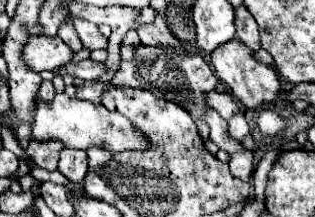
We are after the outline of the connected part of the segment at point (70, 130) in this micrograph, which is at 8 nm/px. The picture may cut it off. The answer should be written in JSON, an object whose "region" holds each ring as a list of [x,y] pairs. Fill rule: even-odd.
{"region":[[[66,93],[54,95],[52,101],[42,101],[36,97],[36,113],[32,117],[32,141],[62,141],[66,147],[72,149],[88,149],[88,147],[106,147],[108,151],[124,151],[124,149],[134,149],[134,147],[150,147],[134,127],[130,127],[130,121],[124,119],[124,115],[106,111],[102,105],[94,105],[90,101],[80,101],[72,99]]]}

